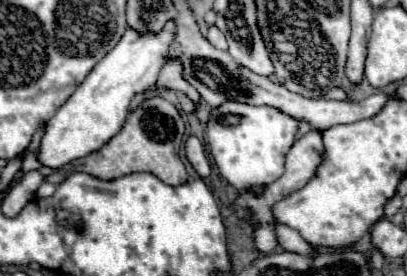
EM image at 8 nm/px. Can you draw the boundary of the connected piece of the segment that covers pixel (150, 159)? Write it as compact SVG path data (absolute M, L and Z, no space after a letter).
M148 97L134 111L130 111L122 131L116 137L112 137L100 151L94 151L88 157L82 157L54 171L48 177L48 181L54 185L60 185L74 171L84 171L98 179L116 179L128 173L148 171L148 173L154 173L166 185L182 185L188 179L186 167L180 161L180 145L182 145L184 129L186 129L184 121L178 109L170 101L162 97Z

